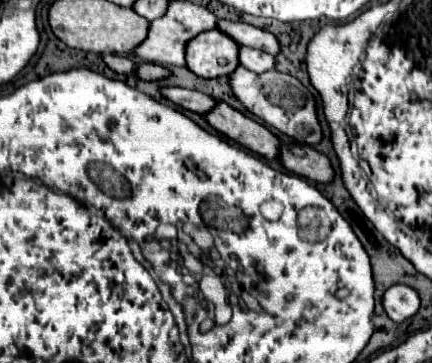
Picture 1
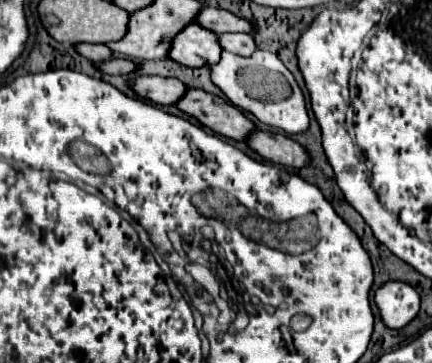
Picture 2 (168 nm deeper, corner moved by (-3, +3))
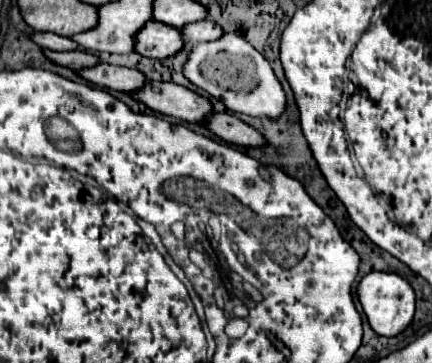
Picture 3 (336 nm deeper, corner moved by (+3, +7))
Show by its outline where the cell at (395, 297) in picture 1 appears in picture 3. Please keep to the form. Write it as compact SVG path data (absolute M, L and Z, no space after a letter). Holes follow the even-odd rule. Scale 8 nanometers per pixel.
M373 271L369 275L365 275L359 283L359 301L363 305L363 311L369 319L369 325L385 337L395 337L397 333L401 333L413 319L415 313L415 293L413 287L399 275L393 273L381 273L381 271Z

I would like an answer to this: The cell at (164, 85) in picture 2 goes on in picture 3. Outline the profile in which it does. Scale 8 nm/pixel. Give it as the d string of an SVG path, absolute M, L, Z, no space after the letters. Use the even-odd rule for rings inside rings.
M107 63L95 65L93 69L83 69L81 75L99 87L107 87L123 93L135 93L147 85L147 77L139 69L115 67Z

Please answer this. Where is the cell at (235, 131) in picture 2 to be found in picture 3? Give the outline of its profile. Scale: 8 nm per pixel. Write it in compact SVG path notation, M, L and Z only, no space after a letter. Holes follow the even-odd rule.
M151 81L139 95L133 93L131 97L143 101L157 113L177 117L189 123L203 125L207 117L213 115L213 103L207 97L197 95L195 91L177 83Z

